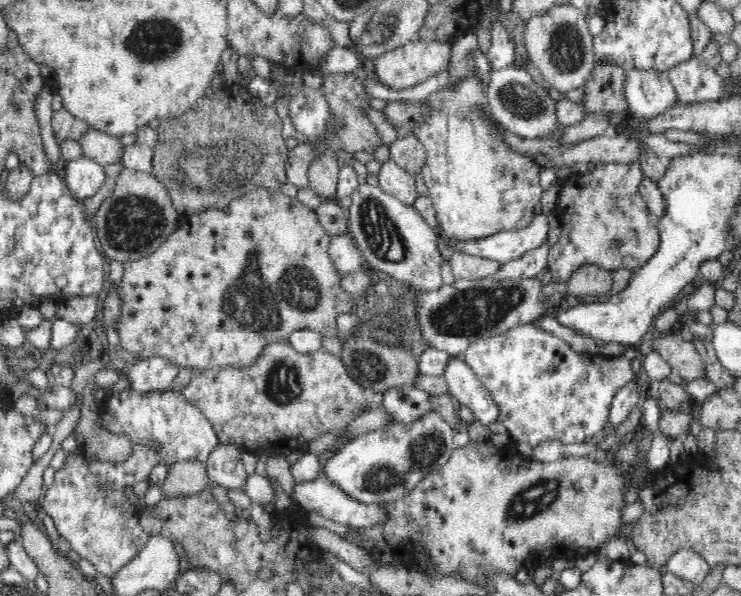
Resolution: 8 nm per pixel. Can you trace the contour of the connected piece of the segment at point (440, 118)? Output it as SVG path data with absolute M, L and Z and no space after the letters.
M466 80L466 82L462 82L460 86L456 86L456 90L440 90L440 92L436 92L436 94L432 94L430 98L428 98L428 102L430 102L430 106L432 106L432 118L428 120L428 106L425 106L425 102L422 102L424 104L424 108L426 108L426 120L422 120L422 122L418 122L416 124L416 128L414 128L414 135L417 137L417 139L425 146L426 149L426 160L425 164L421 170L422 178L424 179L424 184L428 187L428 192L430 192L429 197L432 199L433 207L435 208L436 214L437 214L437 221L439 222L441 232L443 236L447 236L447 238L451 238L451 240L478 240L478 238L488 238L488 236L492 236L494 233L502 232L502 231L510 231L510 230L520 230L522 228L526 228L533 220L533 218L536 216L536 212L534 211L534 206L536 204L540 204L540 200L542 198L542 189L540 188L540 185L538 183L539 181L539 167L540 164L535 162L533 159L530 159L529 157L526 157L519 153L518 149L510 147L508 145L508 141L506 141L506 137L504 137L504 133L502 131L498 131L498 122L496 122L494 116L492 116L492 112L490 110L489 102L486 100L486 94L484 94L484 86L480 84L480 82L476 82L476 80Z

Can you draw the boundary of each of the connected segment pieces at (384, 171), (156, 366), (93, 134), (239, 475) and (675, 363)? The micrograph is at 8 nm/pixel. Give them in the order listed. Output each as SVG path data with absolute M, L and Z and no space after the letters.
M391 158L381 164L381 169L377 173L379 187L388 194L395 196L408 206L414 205L414 200L418 198L416 185L414 185L414 174L404 170Z
M164 357L142 359L134 366L129 366L126 372L130 391L142 393L166 392L166 387L174 382L179 370L180 367L176 367Z
M89 127L82 133L77 141L83 154L95 160L103 167L108 164L116 164L122 159L124 145L119 137L109 135L107 132Z
M220 444L205 464L209 480L226 489L242 490L248 476L242 463L243 453L236 446Z
M670 334L656 338L652 344L654 349L650 350L664 358L671 366L671 372L678 374L685 384L707 376L705 362L692 342L686 342L681 336Z

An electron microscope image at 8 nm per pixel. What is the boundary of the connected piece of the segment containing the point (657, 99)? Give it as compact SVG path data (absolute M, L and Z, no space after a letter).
M630 68L625 72L624 98L632 118L650 120L675 107L676 89L667 72Z

